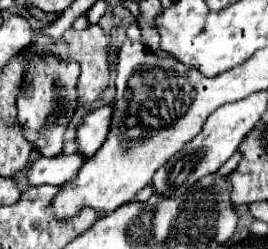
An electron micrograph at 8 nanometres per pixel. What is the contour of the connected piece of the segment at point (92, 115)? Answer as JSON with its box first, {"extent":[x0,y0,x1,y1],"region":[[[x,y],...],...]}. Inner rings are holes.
{"extent":[78,106,114,158],"region":[[[100,106],[88,112],[78,126],[78,152],[86,154],[86,158],[90,158],[98,150],[98,146],[102,146],[106,134],[110,132],[110,114],[114,114],[112,106]]]}

